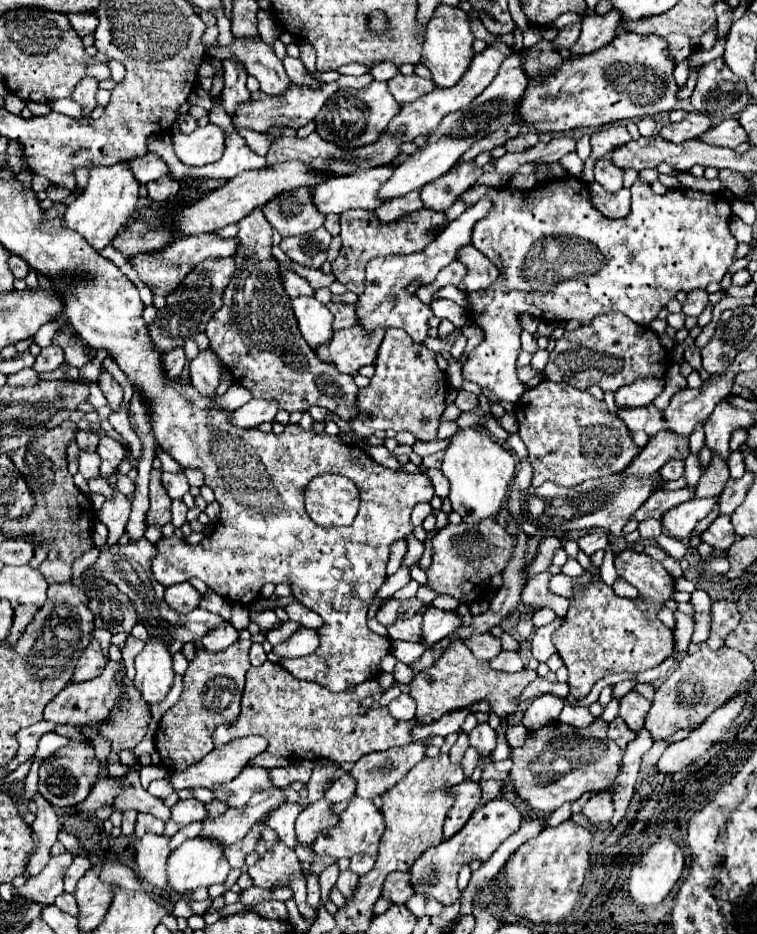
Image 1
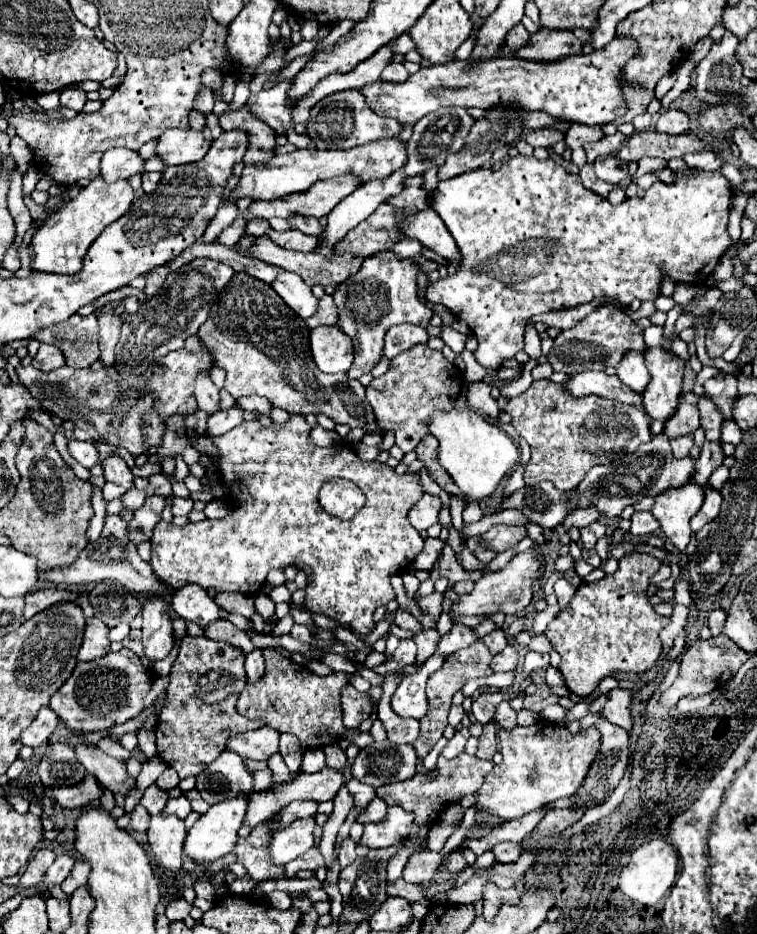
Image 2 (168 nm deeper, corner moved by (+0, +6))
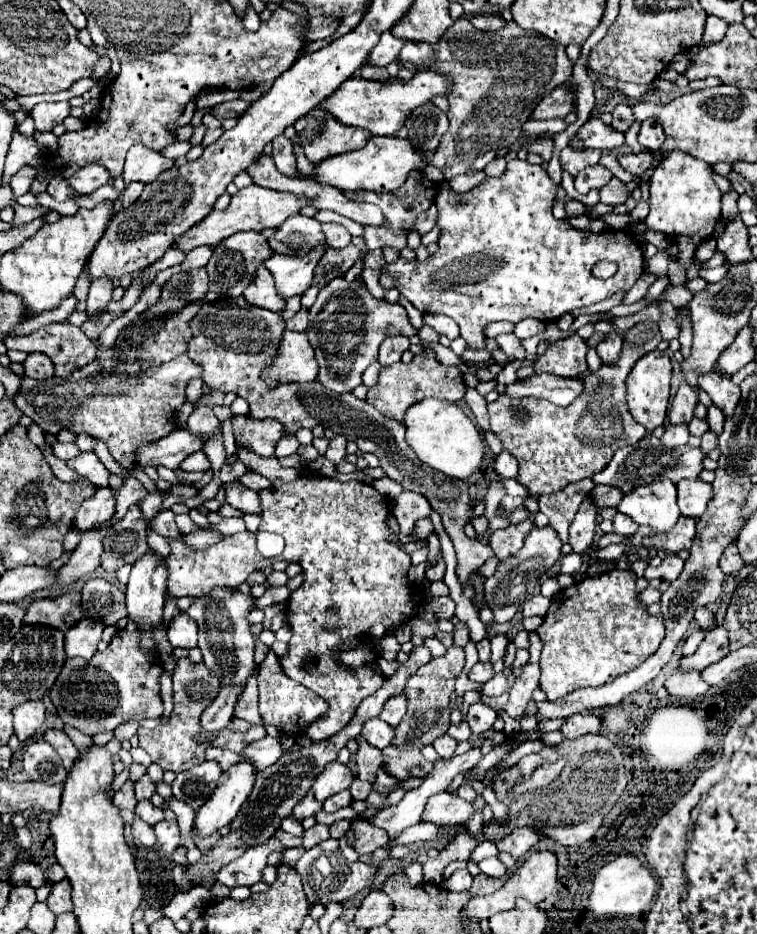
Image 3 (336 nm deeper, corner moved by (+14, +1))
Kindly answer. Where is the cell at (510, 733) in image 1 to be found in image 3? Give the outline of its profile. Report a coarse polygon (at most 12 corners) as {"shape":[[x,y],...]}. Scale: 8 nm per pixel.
{"shape":[[472,704],[466,722],[472,734],[492,728],[496,712],[484,704]]}

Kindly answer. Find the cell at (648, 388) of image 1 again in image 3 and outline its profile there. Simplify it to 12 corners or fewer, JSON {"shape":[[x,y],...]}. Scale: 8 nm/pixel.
{"shape":[[618,332],[606,334],[596,346],[602,362],[620,358],[622,336]]}

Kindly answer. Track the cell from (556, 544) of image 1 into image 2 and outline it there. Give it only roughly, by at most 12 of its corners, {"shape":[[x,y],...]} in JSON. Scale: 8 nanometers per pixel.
{"shape":[[578,509],[564,521],[564,529],[582,529],[600,517],[598,509]]}

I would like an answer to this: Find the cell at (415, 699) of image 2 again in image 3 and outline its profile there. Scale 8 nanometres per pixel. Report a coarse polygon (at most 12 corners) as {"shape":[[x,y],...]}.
{"shape":[[394,696],[380,712],[386,724],[396,726],[406,714],[404,696]]}

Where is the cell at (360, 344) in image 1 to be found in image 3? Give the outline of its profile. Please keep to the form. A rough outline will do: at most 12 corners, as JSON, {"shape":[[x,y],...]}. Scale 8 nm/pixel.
{"shape":[[284,332],[268,388],[316,380],[316,358],[304,332]]}

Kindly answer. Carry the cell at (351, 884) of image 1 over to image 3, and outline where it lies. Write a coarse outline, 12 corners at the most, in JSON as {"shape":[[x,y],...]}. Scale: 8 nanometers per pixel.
{"shape":[[338,820],[330,826],[332,838],[344,838],[350,820]]}

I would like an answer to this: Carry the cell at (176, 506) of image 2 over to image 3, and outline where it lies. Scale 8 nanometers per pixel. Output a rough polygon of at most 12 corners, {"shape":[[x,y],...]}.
{"shape":[[162,510],[154,520],[154,532],[168,540],[180,536],[174,512]]}

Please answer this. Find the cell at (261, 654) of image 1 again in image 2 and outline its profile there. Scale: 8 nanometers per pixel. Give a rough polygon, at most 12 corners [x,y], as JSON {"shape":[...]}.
{"shape":[[262,649],[246,655],[248,683],[264,671]]}

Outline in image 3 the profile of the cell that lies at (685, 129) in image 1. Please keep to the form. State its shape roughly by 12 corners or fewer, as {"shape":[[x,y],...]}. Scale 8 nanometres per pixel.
{"shape":[[644,120],[638,142],[646,150],[658,150],[664,130],[656,120]]}

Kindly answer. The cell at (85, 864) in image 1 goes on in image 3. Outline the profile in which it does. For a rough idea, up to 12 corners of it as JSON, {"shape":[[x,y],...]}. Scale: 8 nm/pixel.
{"shape":[[68,880],[54,884],[46,902],[54,914],[72,912]]}

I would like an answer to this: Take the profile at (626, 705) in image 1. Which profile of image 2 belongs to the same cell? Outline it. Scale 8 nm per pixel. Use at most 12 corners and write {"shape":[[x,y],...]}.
{"shape":[[612,689],[602,717],[630,731],[632,693]]}

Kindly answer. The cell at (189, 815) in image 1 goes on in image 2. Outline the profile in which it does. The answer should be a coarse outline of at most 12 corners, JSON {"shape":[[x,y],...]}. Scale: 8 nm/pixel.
{"shape":[[186,795],[168,799],[162,813],[184,819],[192,811]]}

